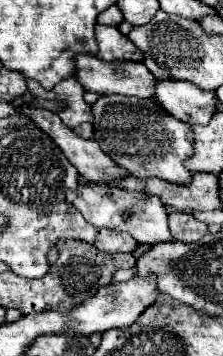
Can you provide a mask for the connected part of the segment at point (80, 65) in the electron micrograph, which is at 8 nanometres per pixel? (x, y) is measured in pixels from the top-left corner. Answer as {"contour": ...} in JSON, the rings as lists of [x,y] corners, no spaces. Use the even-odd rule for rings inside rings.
{"contour":[[[90,54],[76,56],[76,80],[88,92],[98,94],[124,94],[150,98],[156,78],[148,74],[142,62],[104,62]]]}

